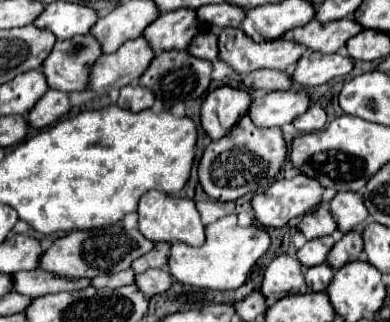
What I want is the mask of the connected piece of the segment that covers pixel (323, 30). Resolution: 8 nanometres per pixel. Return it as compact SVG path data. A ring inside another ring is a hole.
M346 17L330 23L318 23L316 19L312 19L304 27L292 29L288 35L296 43L306 45L310 51L338 53L344 47L344 43L350 39L350 35L358 35L360 31L362 27L354 19Z

